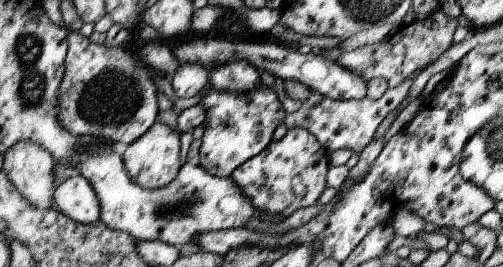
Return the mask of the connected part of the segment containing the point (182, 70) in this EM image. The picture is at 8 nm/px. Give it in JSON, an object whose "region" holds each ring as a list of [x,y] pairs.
{"region":[[[181,63],[168,78],[178,98],[189,98],[200,92],[210,81],[209,71],[200,63]]]}

